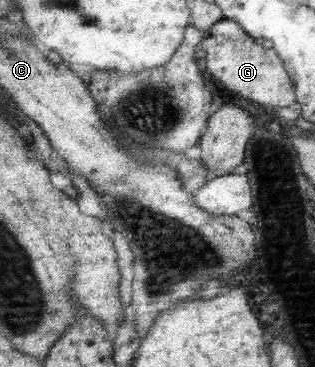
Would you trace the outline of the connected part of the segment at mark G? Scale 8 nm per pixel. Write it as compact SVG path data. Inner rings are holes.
M220 19L214 22L202 36L200 49L205 52L203 70L208 76L242 98L248 98L267 108L290 106L296 102L294 87L280 57L272 48L263 48L254 43L254 39L232 20Z

